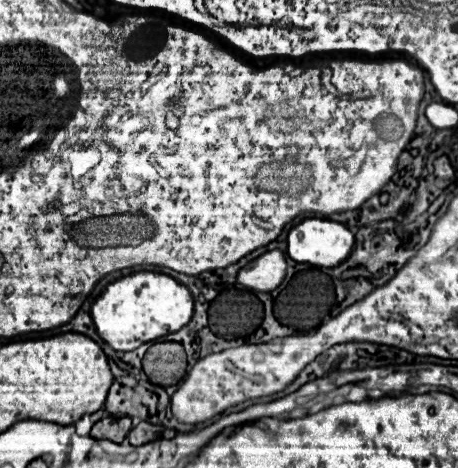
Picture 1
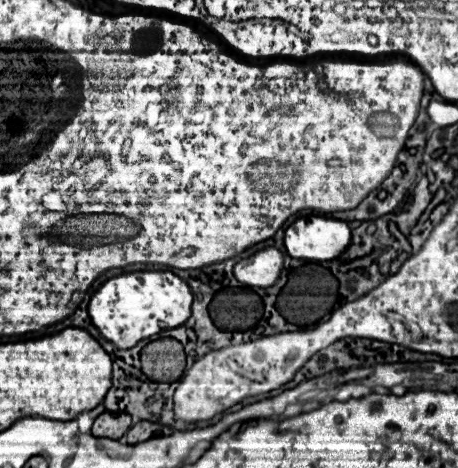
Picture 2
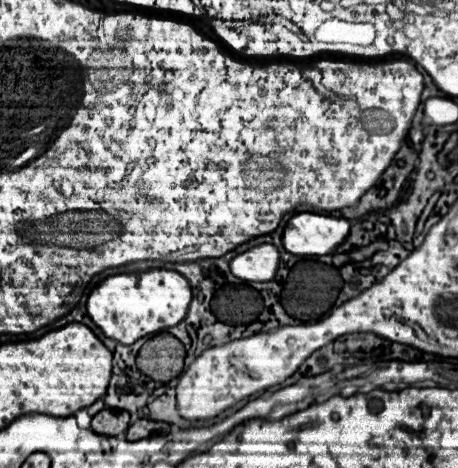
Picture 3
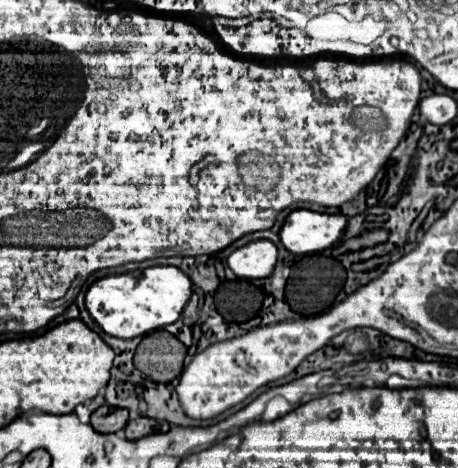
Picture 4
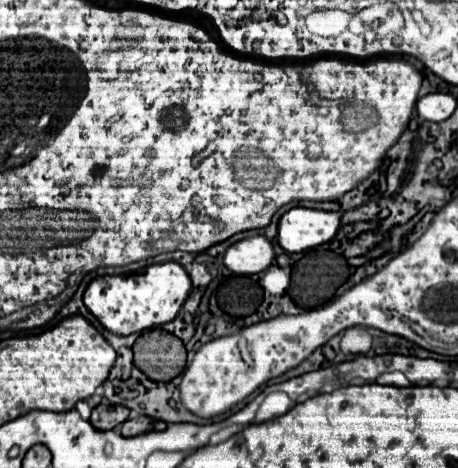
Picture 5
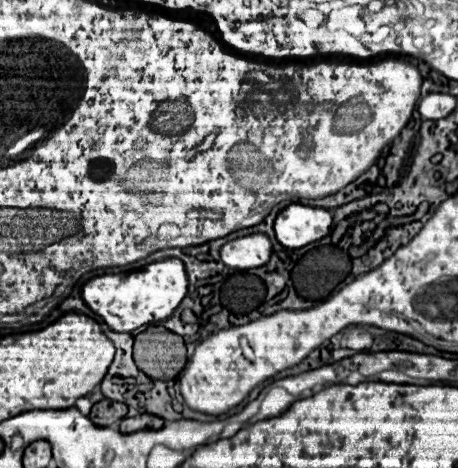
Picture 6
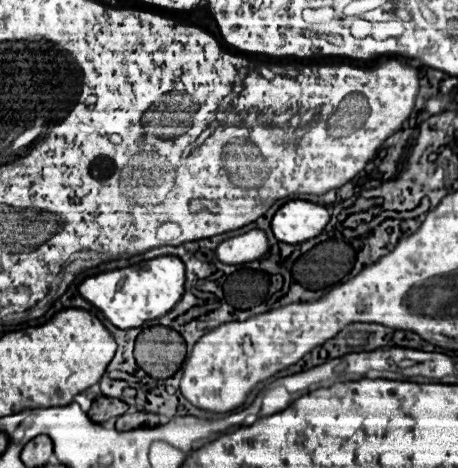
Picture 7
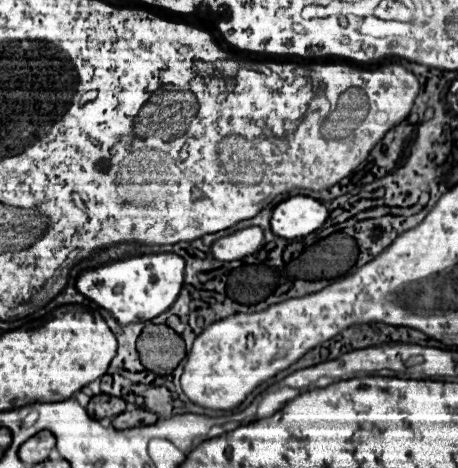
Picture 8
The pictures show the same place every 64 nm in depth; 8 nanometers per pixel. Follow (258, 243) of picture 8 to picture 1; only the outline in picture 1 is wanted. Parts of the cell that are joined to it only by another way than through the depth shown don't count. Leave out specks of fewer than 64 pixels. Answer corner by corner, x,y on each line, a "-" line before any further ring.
270,250
238,270
238,282
254,292
276,288
286,274
286,258
280,250

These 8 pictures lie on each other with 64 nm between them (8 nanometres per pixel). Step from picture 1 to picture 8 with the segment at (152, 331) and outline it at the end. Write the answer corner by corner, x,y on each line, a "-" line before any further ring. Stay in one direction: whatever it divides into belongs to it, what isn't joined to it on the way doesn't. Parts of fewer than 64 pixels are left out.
142,254
142,256
126,256
122,260
114,260
102,264
98,268
84,270
76,288
86,298
94,300
98,306
106,308
120,324
152,320
166,312
180,294
184,282
184,260
178,254

